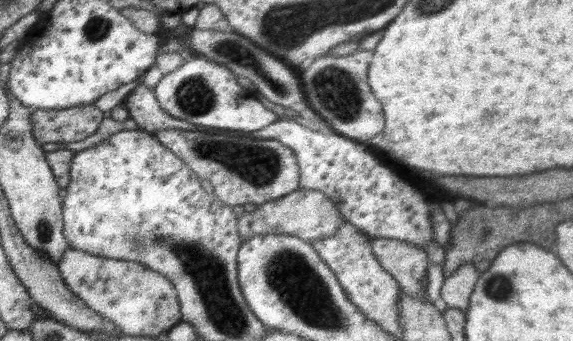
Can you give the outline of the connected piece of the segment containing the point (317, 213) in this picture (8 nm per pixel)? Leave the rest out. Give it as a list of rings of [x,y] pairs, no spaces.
[[[299,188],[274,201],[257,205],[252,212],[245,212],[237,220],[237,230],[240,232],[242,242],[251,240],[263,234],[287,234],[305,241],[317,240],[333,236],[346,219],[338,207],[326,194],[319,190]]]

